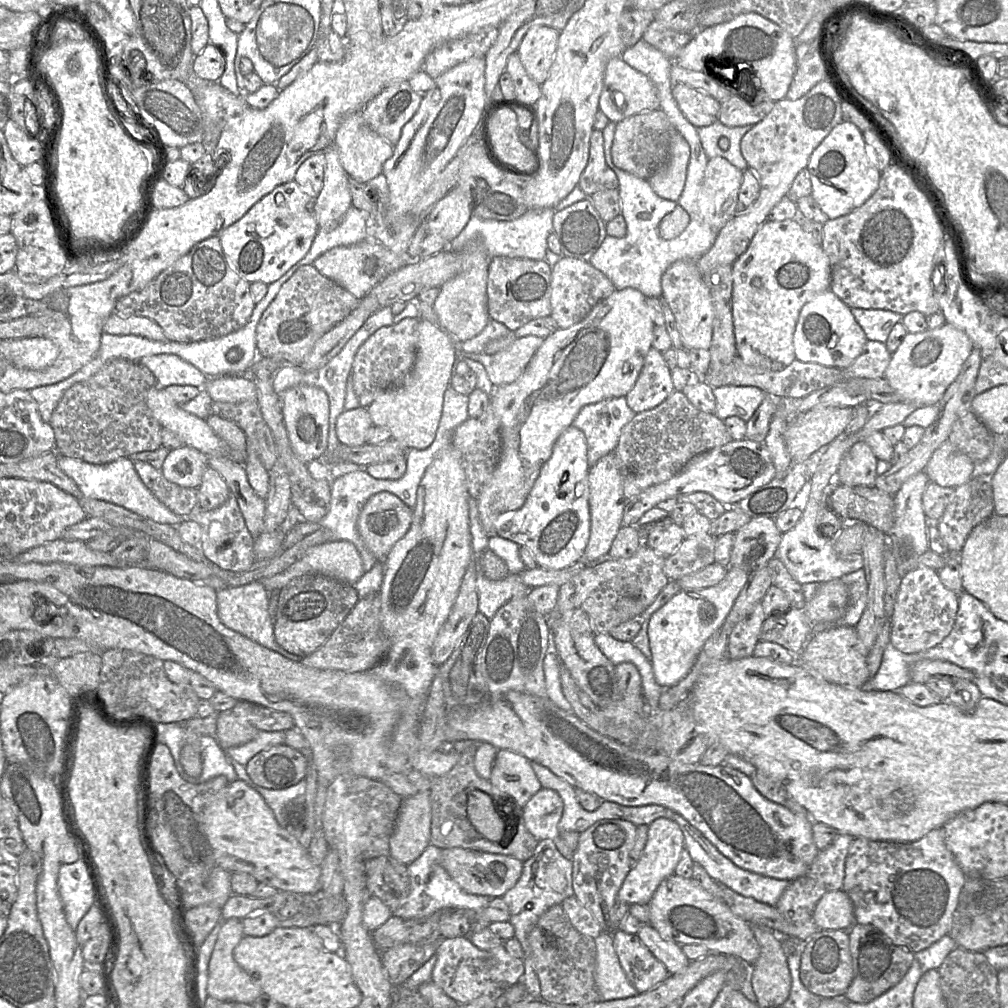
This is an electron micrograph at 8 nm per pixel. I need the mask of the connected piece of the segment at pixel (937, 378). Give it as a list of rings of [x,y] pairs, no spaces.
[[[947,322],[939,328],[920,333],[907,333],[892,354],[884,373],[885,379],[904,401],[920,405],[937,405],[973,349],[971,339]]]

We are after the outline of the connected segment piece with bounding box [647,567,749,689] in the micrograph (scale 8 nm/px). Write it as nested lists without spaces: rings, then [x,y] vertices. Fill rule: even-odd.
[[[728,567],[724,579],[715,586],[680,590],[654,612],[648,622],[651,663],[656,682],[663,689],[684,679],[695,665],[707,639],[722,628],[749,573],[738,567]]]

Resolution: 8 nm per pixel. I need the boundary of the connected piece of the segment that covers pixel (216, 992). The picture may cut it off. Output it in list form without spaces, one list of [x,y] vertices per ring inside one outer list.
[[[223,920],[209,961],[209,978],[207,985],[208,996],[220,1001],[252,1004],[260,995],[263,994],[256,981],[237,964],[233,957],[234,949],[242,937],[242,920]]]

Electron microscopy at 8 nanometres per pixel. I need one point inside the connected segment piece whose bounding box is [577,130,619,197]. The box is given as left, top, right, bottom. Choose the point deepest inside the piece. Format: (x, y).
(597, 176)

